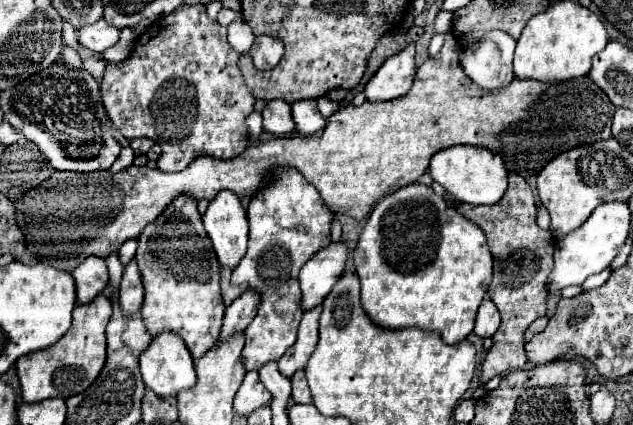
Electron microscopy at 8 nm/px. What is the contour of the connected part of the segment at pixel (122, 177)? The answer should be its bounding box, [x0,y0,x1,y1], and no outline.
[16,36,616,272]

